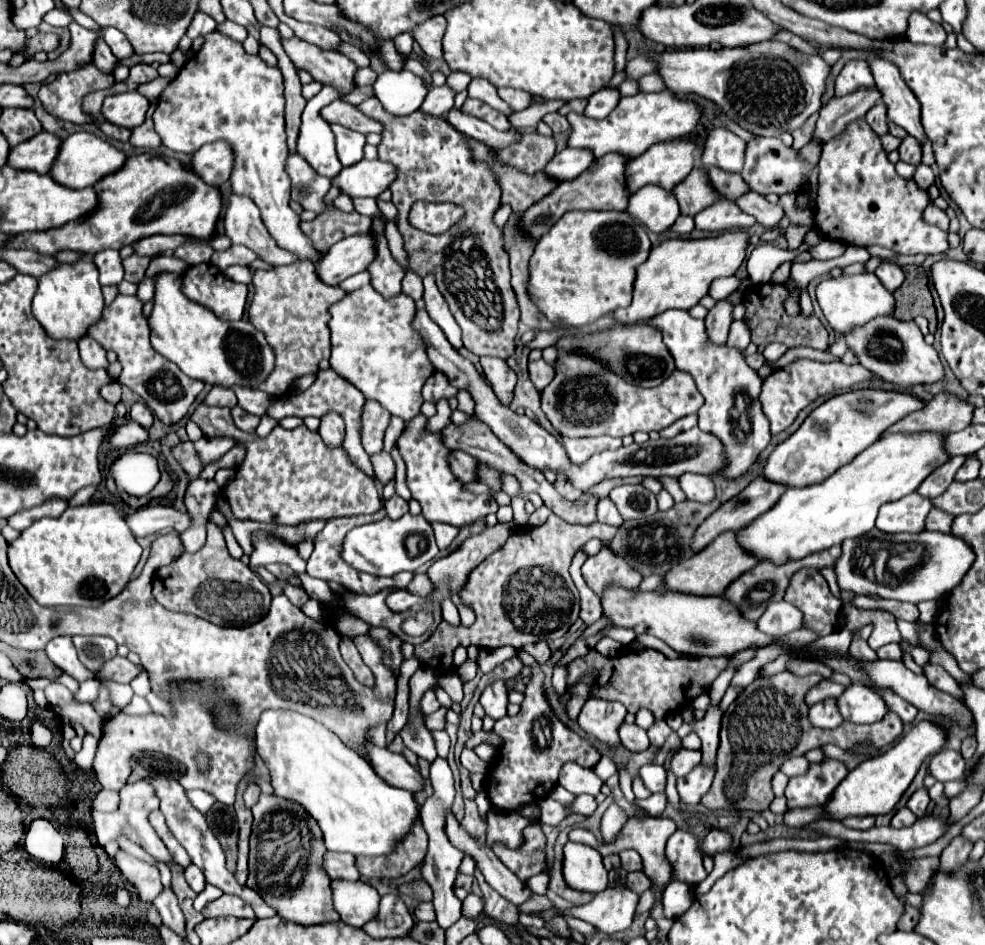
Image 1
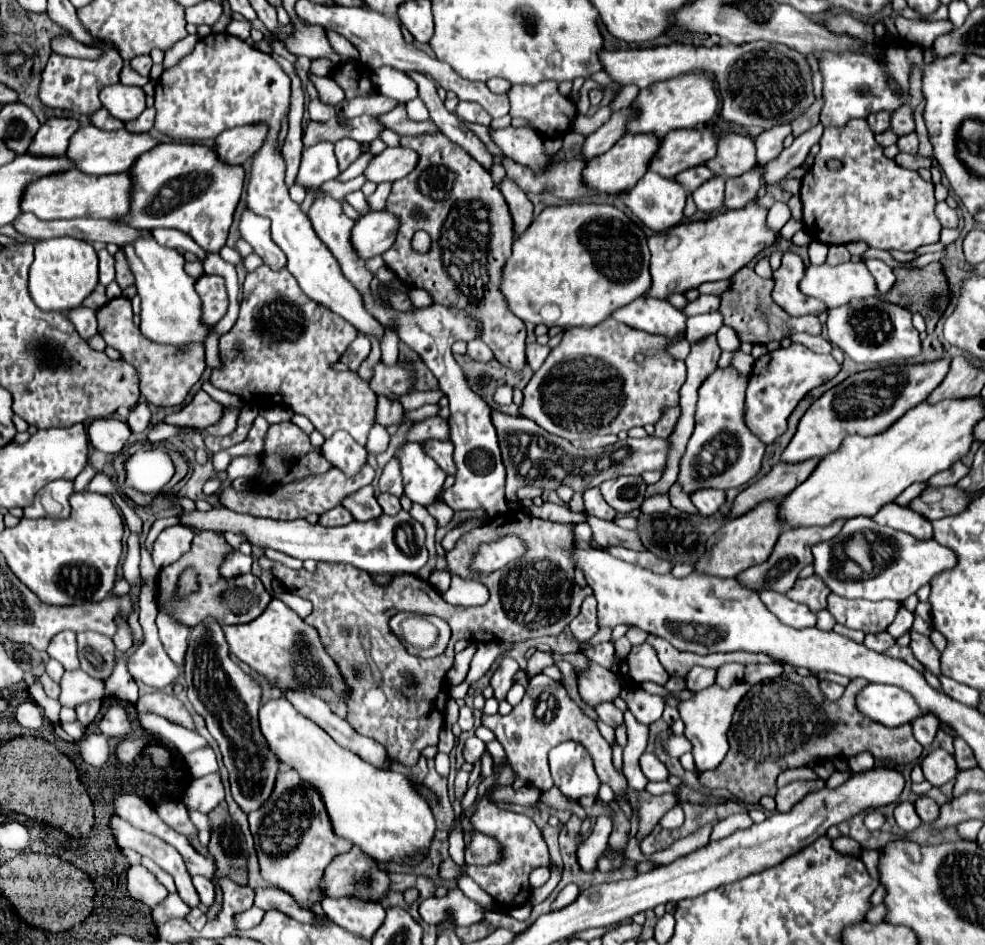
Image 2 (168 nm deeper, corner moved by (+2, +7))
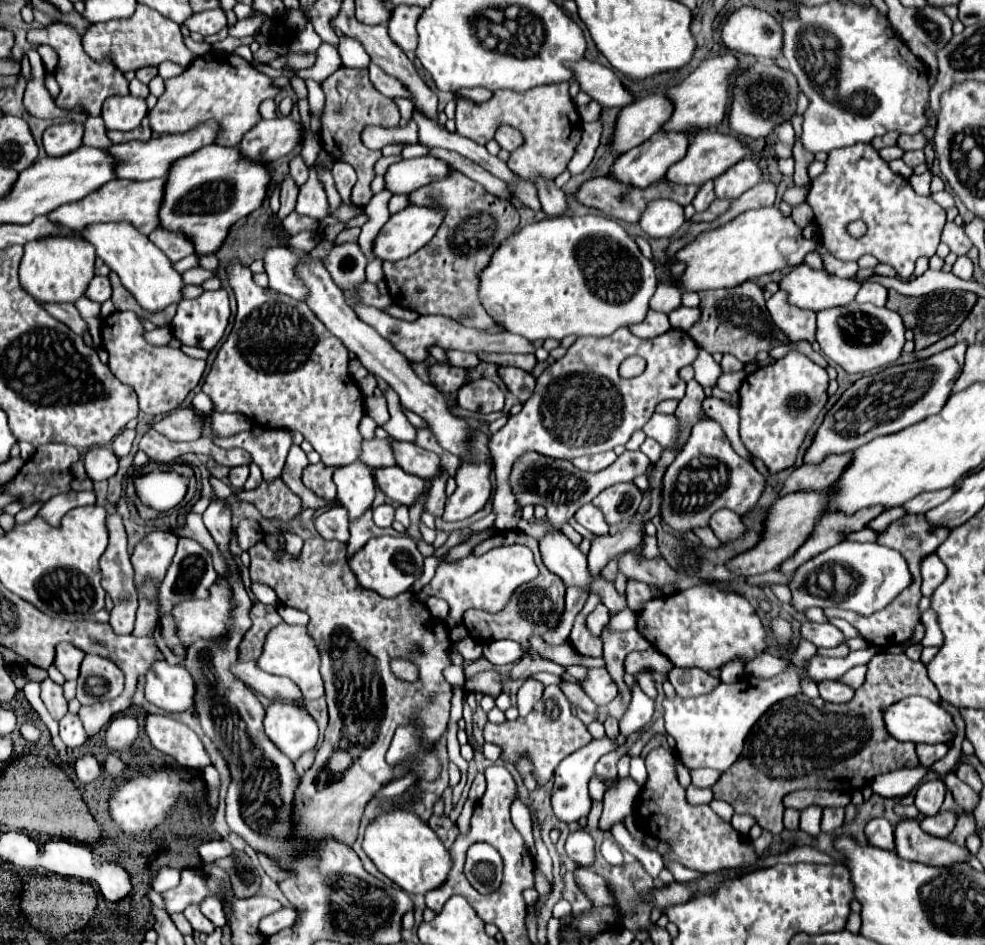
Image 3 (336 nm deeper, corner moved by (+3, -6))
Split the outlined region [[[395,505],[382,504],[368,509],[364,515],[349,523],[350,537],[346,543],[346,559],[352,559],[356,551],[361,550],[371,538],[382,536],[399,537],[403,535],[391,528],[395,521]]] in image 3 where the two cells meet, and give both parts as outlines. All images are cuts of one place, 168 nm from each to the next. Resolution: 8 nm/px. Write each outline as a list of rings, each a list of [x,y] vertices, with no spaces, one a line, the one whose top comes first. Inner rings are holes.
[[[382,504],[372,508],[373,520],[379,528],[389,528],[395,521],[395,505]]]
[[[372,508],[365,511],[364,515],[357,518],[354,522],[349,523],[350,537],[346,543],[346,559],[352,559],[356,551],[361,550],[365,543],[371,538],[379,538],[382,536],[399,537],[402,533],[393,528],[379,528],[373,520]]]

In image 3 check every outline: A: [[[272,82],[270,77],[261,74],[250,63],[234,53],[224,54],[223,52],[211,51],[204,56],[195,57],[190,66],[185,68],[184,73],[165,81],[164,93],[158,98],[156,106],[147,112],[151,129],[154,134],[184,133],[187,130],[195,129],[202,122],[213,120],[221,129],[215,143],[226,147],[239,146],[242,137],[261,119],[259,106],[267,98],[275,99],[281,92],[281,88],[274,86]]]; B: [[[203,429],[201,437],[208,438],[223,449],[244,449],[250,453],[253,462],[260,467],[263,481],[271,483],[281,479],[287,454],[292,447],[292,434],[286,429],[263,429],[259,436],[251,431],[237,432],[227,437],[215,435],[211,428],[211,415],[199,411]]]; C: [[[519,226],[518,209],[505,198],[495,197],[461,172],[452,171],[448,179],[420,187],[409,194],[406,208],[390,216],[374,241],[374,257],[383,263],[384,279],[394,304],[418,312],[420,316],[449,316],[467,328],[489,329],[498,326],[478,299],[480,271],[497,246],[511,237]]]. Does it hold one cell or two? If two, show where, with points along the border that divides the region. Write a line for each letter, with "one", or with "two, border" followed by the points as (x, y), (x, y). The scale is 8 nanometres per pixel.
A: one
B: one
C: two, border (409, 203), (441, 208), (444, 211), (443, 220), (427, 244), (401, 259), (383, 261)

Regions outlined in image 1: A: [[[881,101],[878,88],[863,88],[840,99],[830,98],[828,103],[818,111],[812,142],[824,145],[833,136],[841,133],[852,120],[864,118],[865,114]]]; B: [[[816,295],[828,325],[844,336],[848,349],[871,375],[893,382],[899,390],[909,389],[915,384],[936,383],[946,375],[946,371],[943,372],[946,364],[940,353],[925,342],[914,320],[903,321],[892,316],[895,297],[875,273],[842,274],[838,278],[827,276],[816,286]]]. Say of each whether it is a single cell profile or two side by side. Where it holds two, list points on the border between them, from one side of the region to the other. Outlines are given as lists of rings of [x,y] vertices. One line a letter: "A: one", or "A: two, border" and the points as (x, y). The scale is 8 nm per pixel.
A: one
B: two, border (891, 315), (872, 317), (862, 324), (856, 324), (843, 335)

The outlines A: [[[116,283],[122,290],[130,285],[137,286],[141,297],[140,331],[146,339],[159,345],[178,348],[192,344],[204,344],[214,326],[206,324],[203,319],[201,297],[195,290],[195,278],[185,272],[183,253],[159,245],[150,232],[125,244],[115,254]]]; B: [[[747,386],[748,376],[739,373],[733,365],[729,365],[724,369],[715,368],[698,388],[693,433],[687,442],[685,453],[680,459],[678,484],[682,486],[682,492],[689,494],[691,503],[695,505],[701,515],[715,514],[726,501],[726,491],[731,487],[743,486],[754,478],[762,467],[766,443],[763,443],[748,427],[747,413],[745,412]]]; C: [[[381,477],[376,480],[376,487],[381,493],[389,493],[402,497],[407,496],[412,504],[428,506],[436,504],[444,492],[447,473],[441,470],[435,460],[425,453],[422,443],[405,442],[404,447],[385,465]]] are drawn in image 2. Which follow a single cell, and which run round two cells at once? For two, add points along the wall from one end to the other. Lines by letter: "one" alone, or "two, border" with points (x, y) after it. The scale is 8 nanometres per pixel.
A: two, border (122, 248), (132, 272), (134, 283)
B: two, border (726, 490), (704, 487), (689, 494)
C: two, border (397, 455), (400, 474), (404, 493)

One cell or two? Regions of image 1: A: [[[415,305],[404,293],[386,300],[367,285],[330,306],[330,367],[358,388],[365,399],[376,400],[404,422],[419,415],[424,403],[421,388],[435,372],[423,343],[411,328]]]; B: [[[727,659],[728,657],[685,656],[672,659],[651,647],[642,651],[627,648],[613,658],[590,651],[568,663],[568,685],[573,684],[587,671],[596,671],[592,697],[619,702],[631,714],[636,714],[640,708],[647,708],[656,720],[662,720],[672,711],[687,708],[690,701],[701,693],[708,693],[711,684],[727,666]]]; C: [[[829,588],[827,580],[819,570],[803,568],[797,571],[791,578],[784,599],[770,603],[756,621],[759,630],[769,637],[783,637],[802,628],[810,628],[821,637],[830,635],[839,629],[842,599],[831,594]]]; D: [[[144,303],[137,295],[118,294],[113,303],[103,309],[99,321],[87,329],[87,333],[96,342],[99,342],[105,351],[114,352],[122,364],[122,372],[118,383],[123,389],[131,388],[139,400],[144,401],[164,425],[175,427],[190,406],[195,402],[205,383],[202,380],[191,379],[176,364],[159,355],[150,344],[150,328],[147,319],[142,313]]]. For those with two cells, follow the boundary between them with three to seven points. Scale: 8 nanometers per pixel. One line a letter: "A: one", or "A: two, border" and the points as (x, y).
A: one
B: one
C: two, border (784, 599), (792, 603), (802, 613), (804, 627)
D: one

